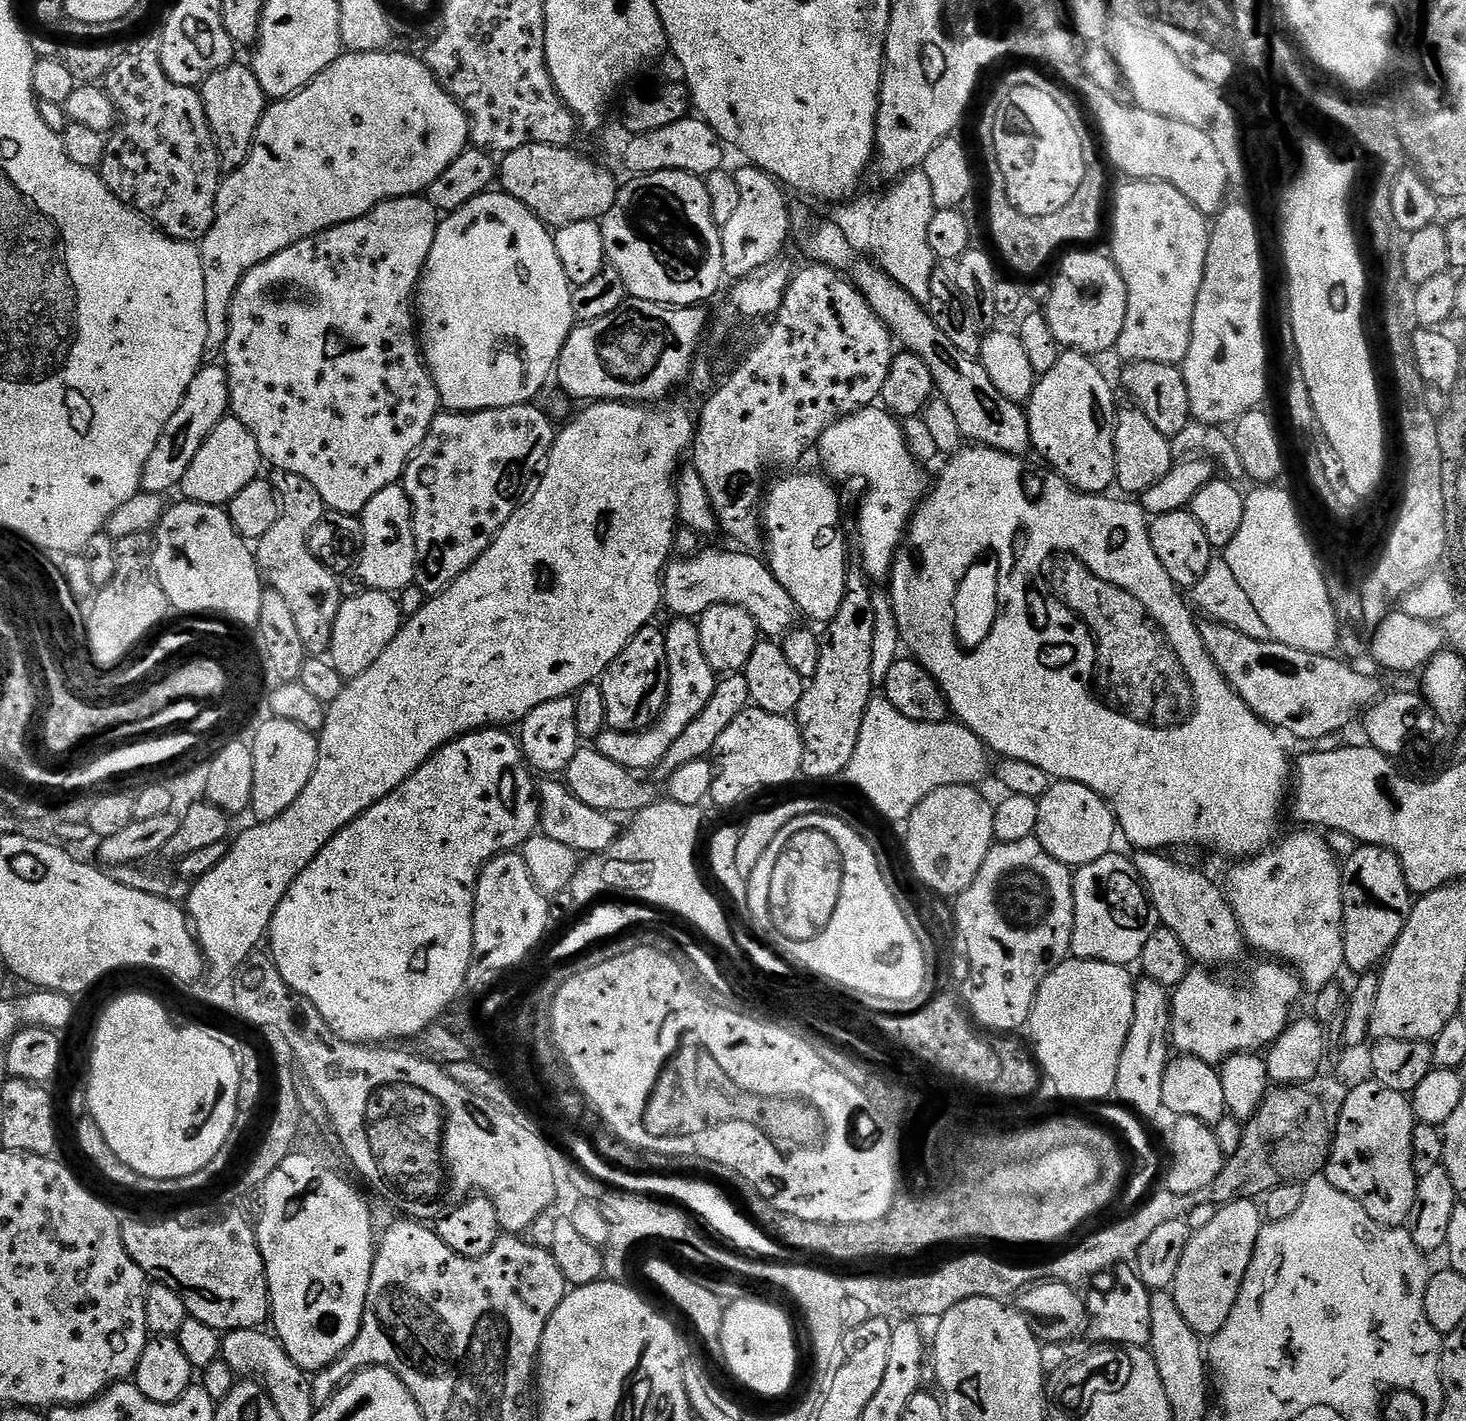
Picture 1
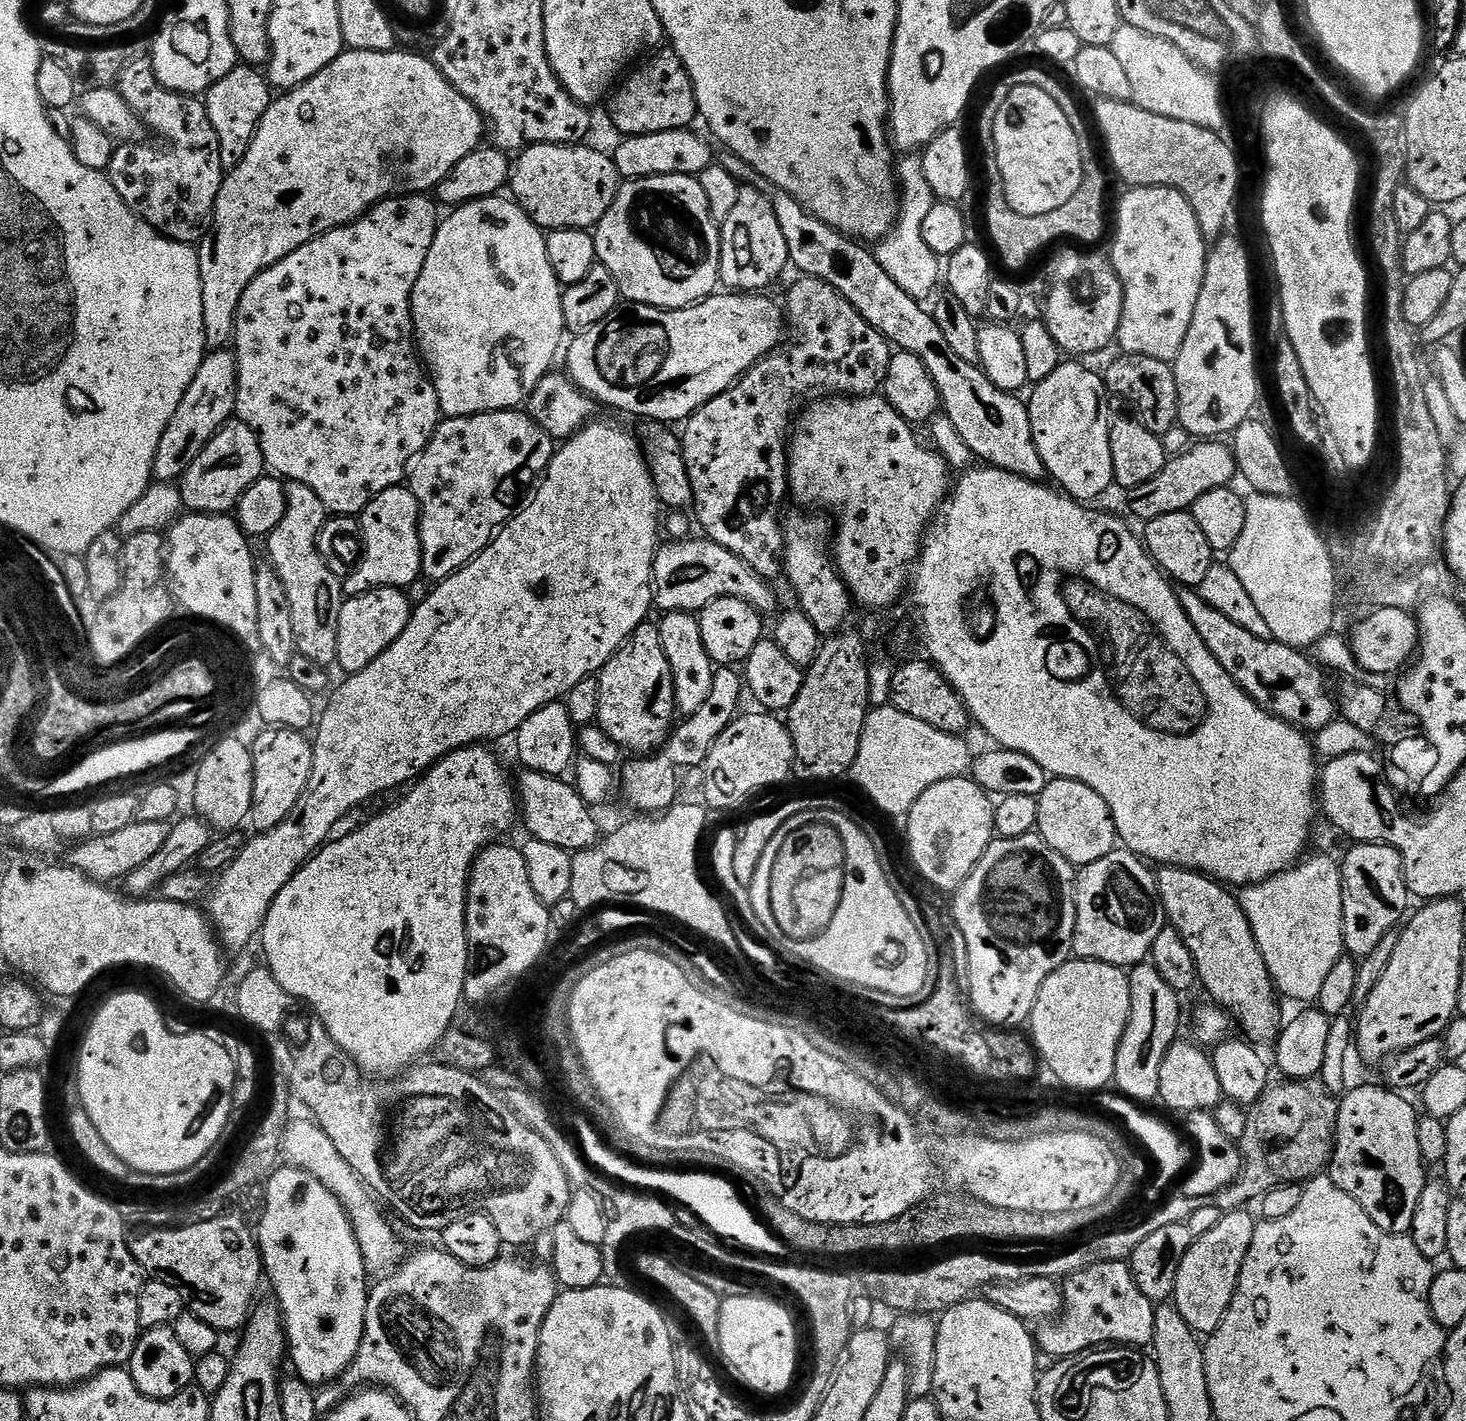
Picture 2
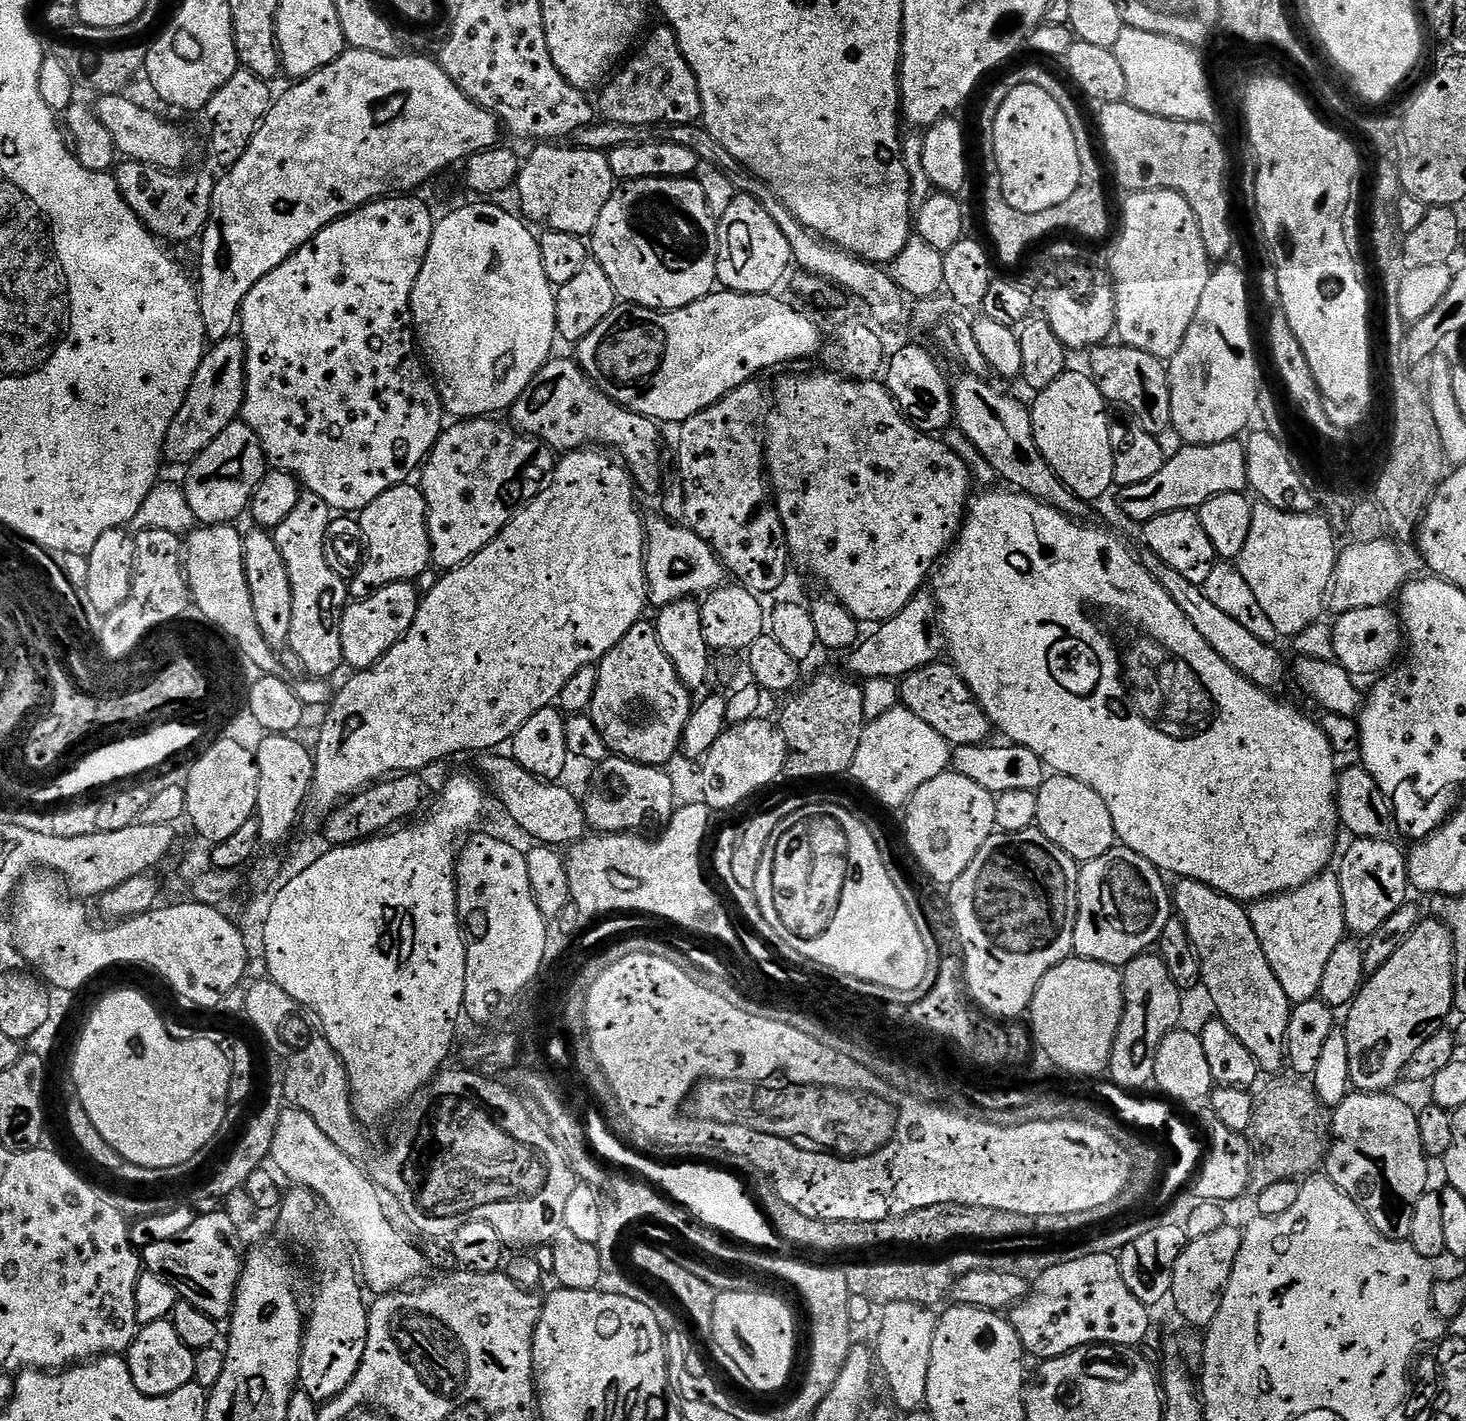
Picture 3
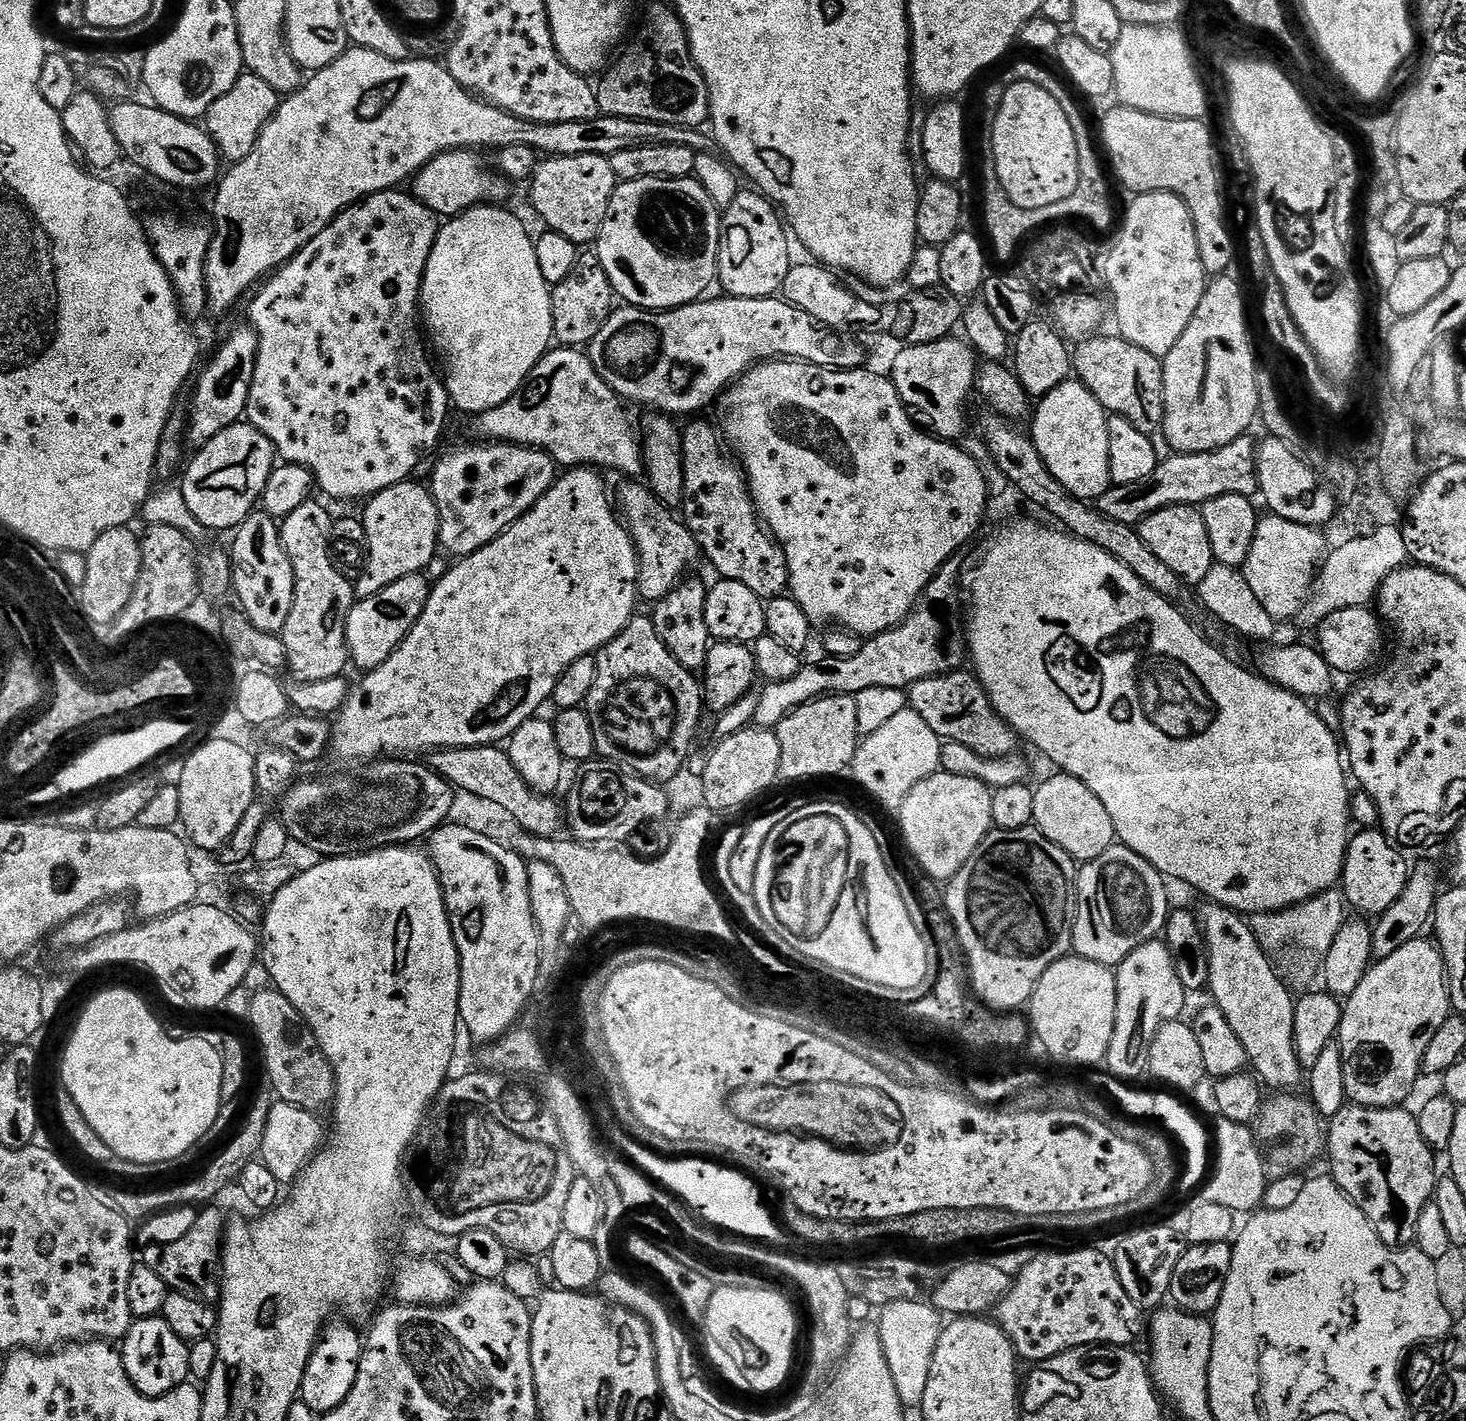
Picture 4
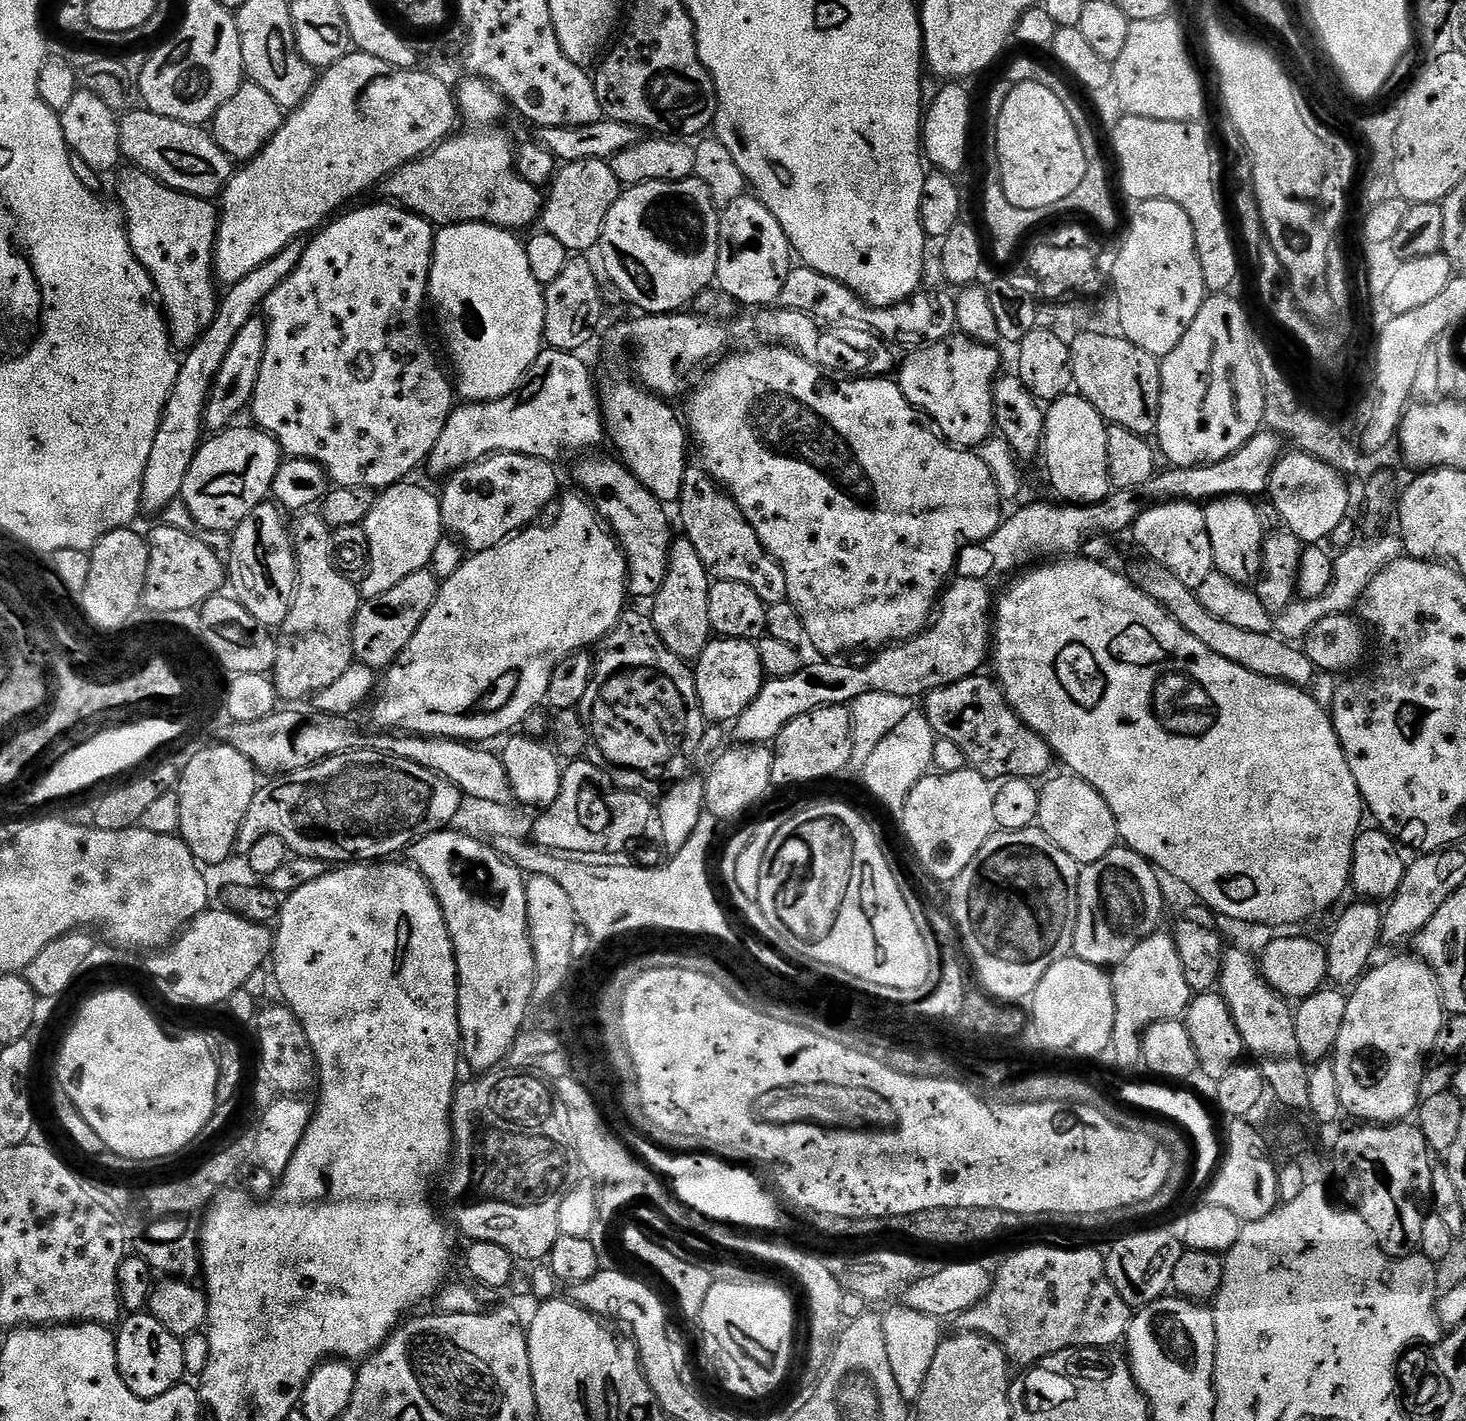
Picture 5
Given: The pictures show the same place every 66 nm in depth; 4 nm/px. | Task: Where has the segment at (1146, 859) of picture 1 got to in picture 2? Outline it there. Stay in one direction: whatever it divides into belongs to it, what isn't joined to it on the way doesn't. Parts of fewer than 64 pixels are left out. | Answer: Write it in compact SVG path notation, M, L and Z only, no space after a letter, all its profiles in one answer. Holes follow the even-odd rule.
M1163 865L1157 871L1156 884L1159 887L1160 904L1164 908L1165 919L1171 927L1178 930L1194 955L1197 979L1201 987L1204 986L1209 995L1207 997L1232 1017L1237 1027L1242 1028L1241 1033L1249 1043L1256 1046L1273 1045L1284 1024L1278 1004L1280 998L1239 899L1234 894L1232 896L1229 893L1231 891L1219 881L1188 868Z

